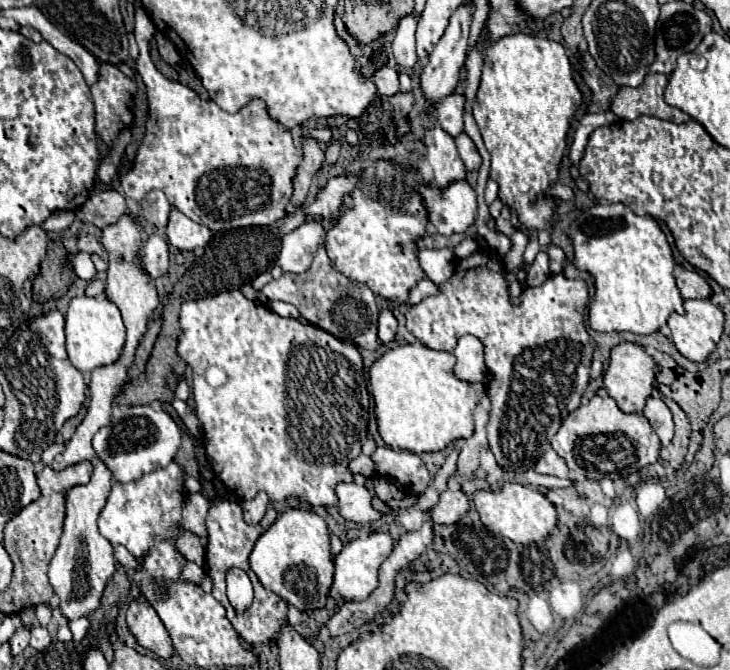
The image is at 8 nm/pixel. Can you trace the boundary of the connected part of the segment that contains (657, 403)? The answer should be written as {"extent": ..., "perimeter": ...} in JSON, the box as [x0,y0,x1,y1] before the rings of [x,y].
{"extent":[643,397,673,445],"perimeter":[[[649,397],[645,403],[645,409],[643,409],[643,415],[647,417],[651,427],[659,435],[661,445],[667,445],[673,437],[673,419],[671,419],[671,411],[663,403],[663,399]]]}

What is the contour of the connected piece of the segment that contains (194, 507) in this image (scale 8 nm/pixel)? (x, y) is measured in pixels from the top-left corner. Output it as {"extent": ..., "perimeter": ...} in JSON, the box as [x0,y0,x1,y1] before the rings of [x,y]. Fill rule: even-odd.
{"extent":[179,493,211,537],"perimeter":[[[193,493],[187,497],[185,501],[185,507],[183,507],[183,515],[181,515],[181,521],[179,521],[179,529],[181,531],[189,531],[197,537],[205,537],[207,531],[205,531],[205,515],[207,515],[207,509],[211,507],[211,499],[203,497],[201,493]]]}

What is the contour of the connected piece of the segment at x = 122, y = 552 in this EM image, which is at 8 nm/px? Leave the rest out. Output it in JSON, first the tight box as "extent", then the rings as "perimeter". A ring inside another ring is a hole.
{"extent":[114,545,138,568],"perimeter":[[[122,545],[114,547],[115,559],[118,563],[121,563],[125,568],[137,568],[138,563],[136,562],[133,555]]]}

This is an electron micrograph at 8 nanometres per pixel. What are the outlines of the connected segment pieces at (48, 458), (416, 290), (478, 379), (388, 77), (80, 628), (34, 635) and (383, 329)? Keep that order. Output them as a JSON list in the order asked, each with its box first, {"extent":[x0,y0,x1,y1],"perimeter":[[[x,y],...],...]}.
[{"extent":[41,443,65,466],"perimeter":[[[55,443],[47,448],[41,455],[41,461],[44,465],[51,466],[57,453],[61,453],[65,449],[65,443]]]},{"extent":[409,279,437,305],"perimeter":[[[419,279],[417,285],[409,291],[409,305],[415,305],[415,303],[421,303],[425,297],[429,295],[435,295],[437,287],[429,281],[429,279]]]},{"extent":[453,335,487,383],"perimeter":[[[465,335],[463,339],[459,339],[453,355],[457,357],[457,379],[467,383],[483,383],[487,379],[487,367],[483,363],[483,343],[477,337]]]},{"extent":[373,65,399,95],"perimeter":[[[383,65],[379,67],[375,73],[373,73],[373,83],[377,85],[377,91],[379,95],[395,95],[399,91],[399,79],[397,79],[397,71],[391,69],[389,65]]]},{"extent":[69,617,89,641],"perimeter":[[[79,617],[75,621],[69,621],[69,629],[71,629],[75,641],[83,641],[87,631],[89,631],[89,619],[87,617]]]},{"extent":[31,623,51,651],"perimeter":[[[35,623],[31,629],[31,647],[35,647],[37,651],[43,651],[49,645],[49,641],[51,641],[51,637],[49,637],[47,629],[41,627],[39,623]]]},{"extent":[379,309,397,343],"perimeter":[[[383,309],[379,315],[379,339],[381,343],[391,343],[397,333],[397,319],[391,309]]]}]

